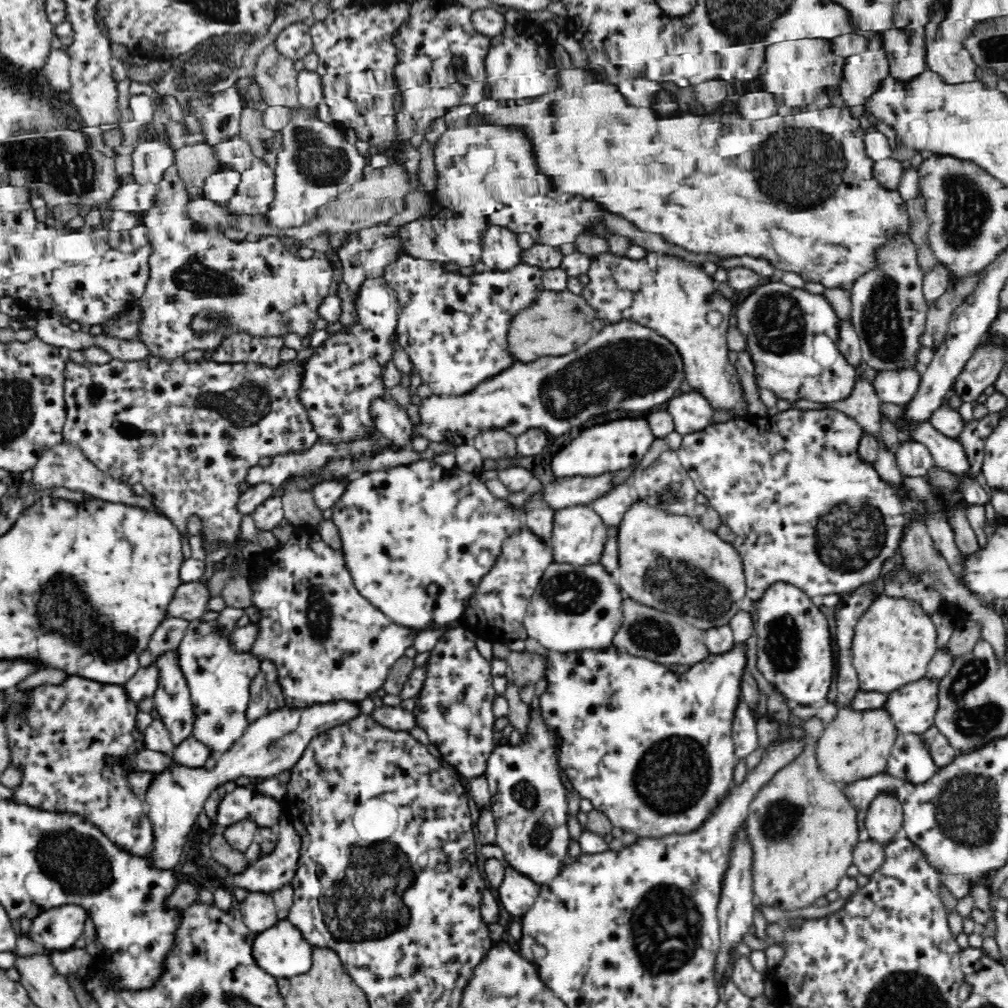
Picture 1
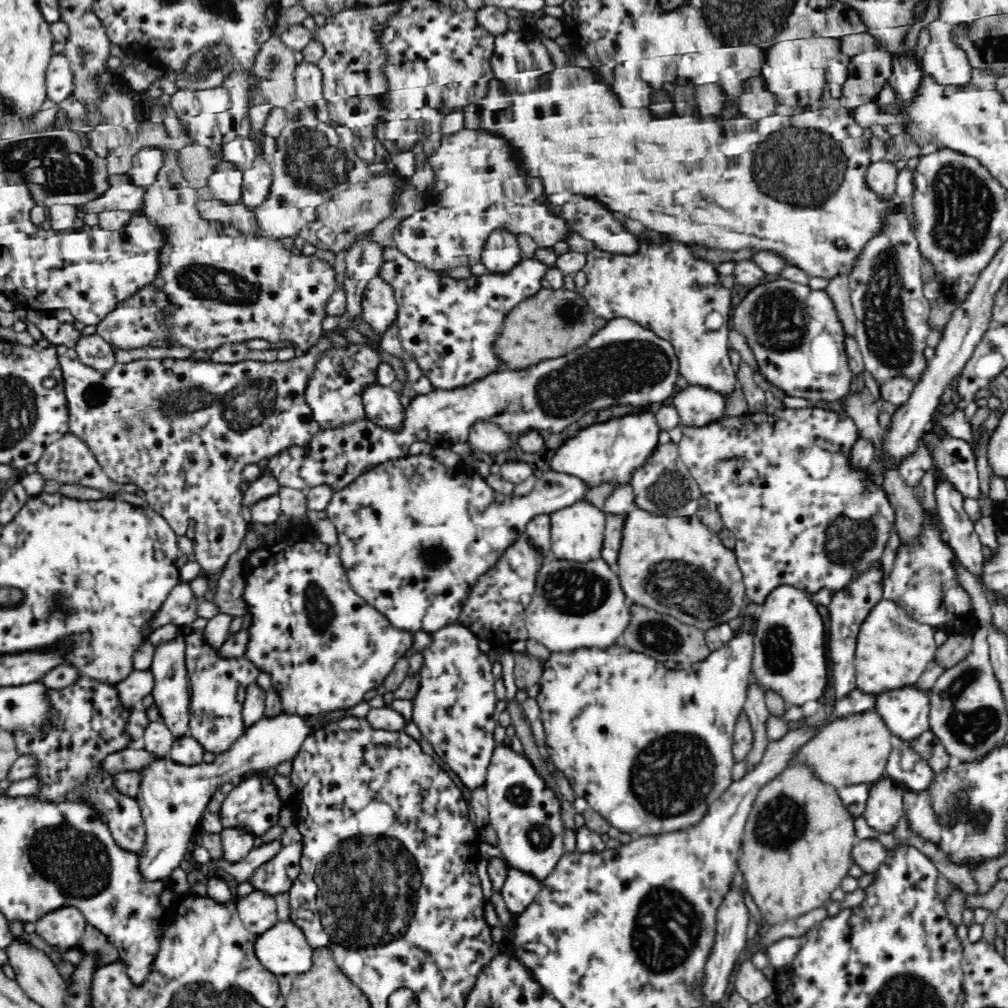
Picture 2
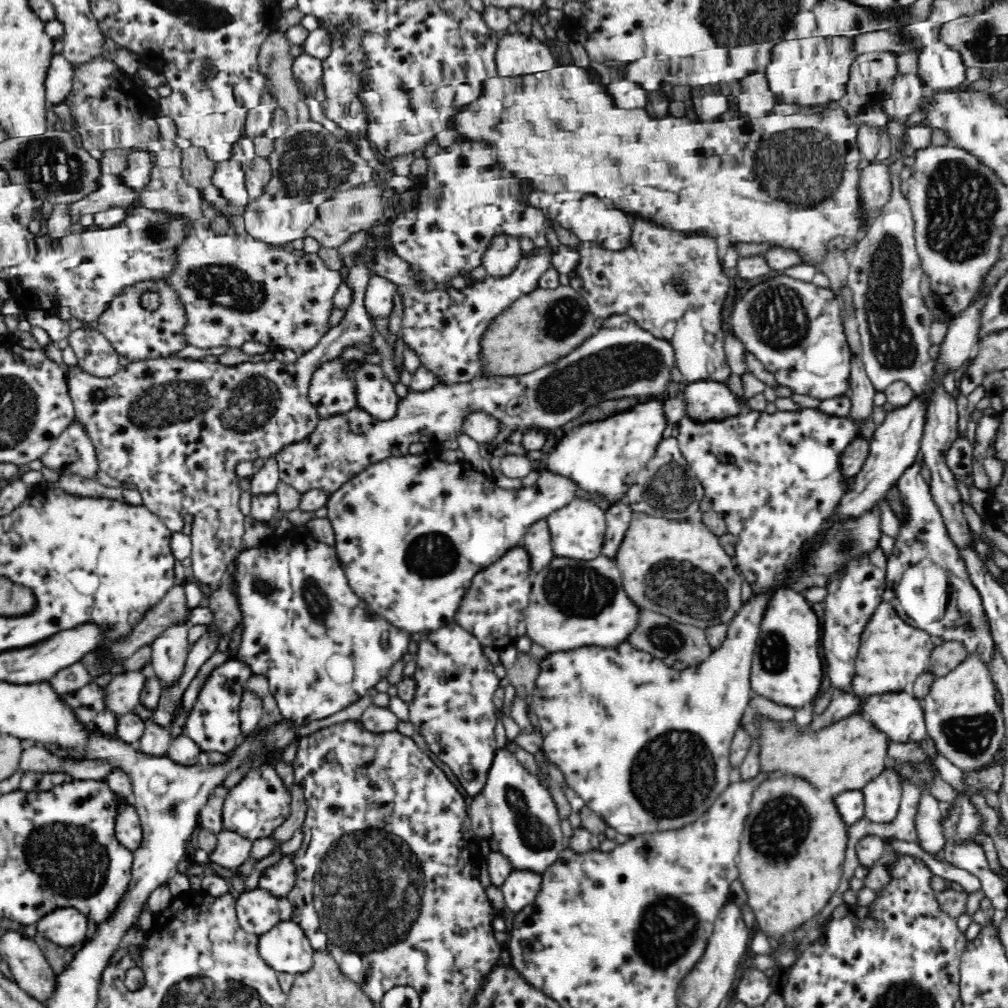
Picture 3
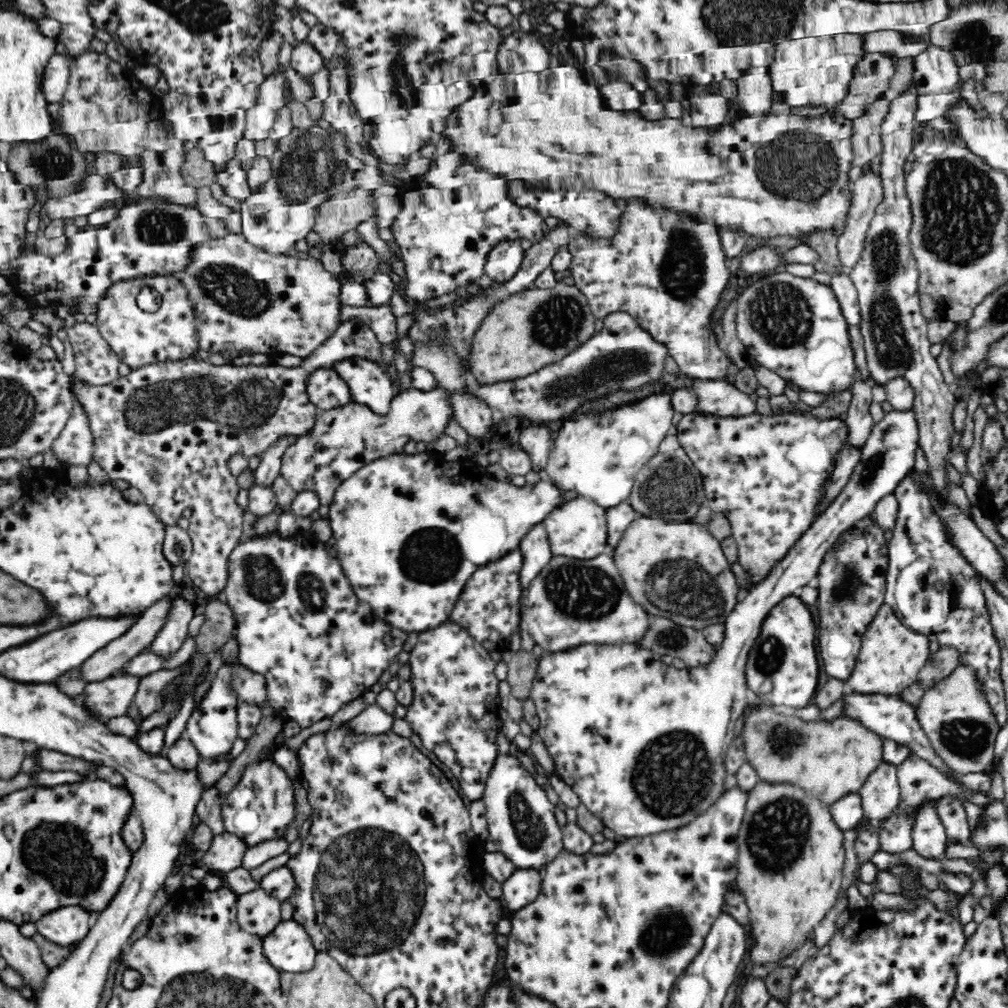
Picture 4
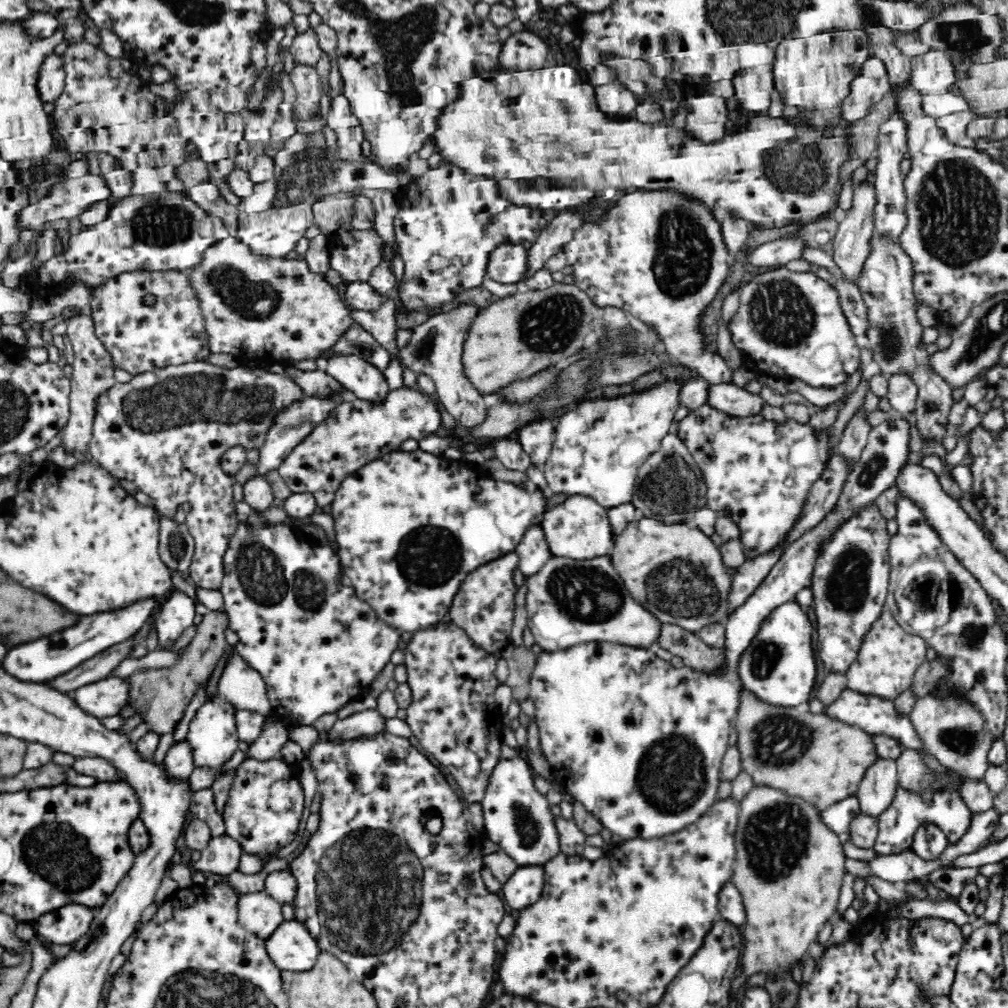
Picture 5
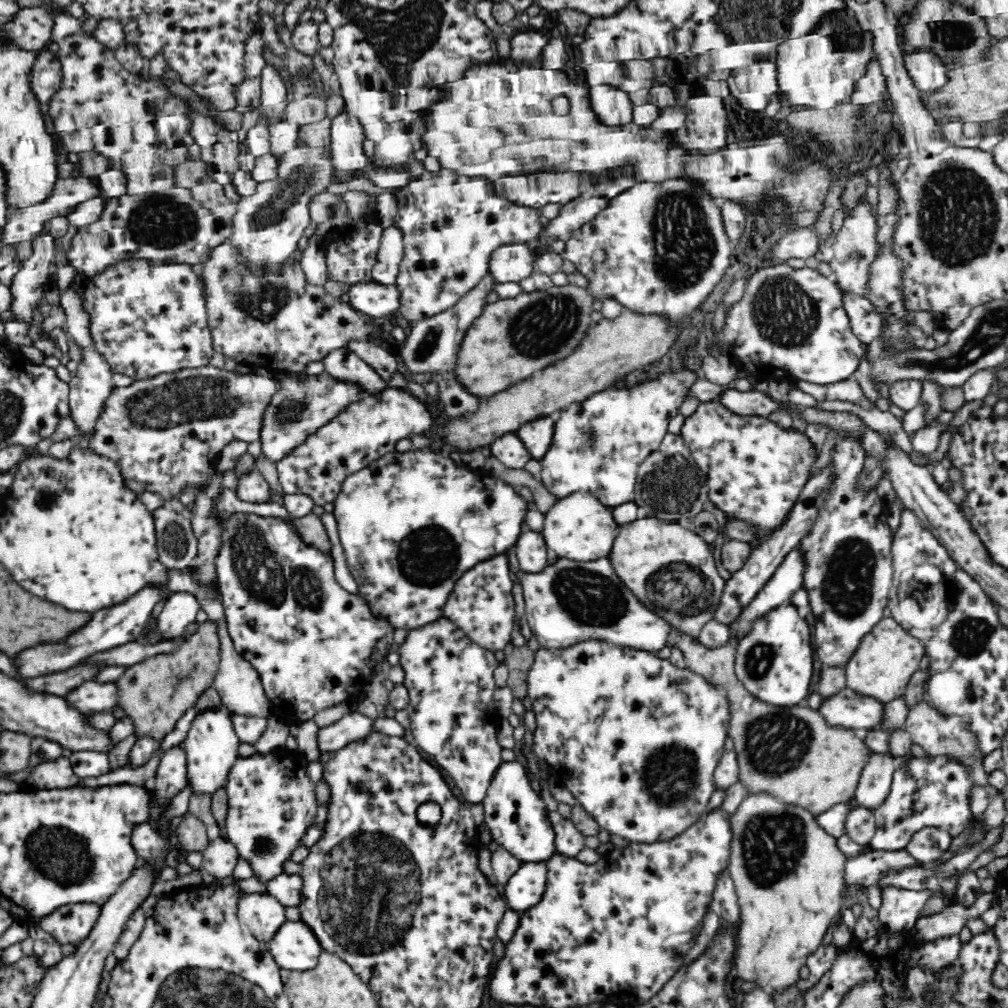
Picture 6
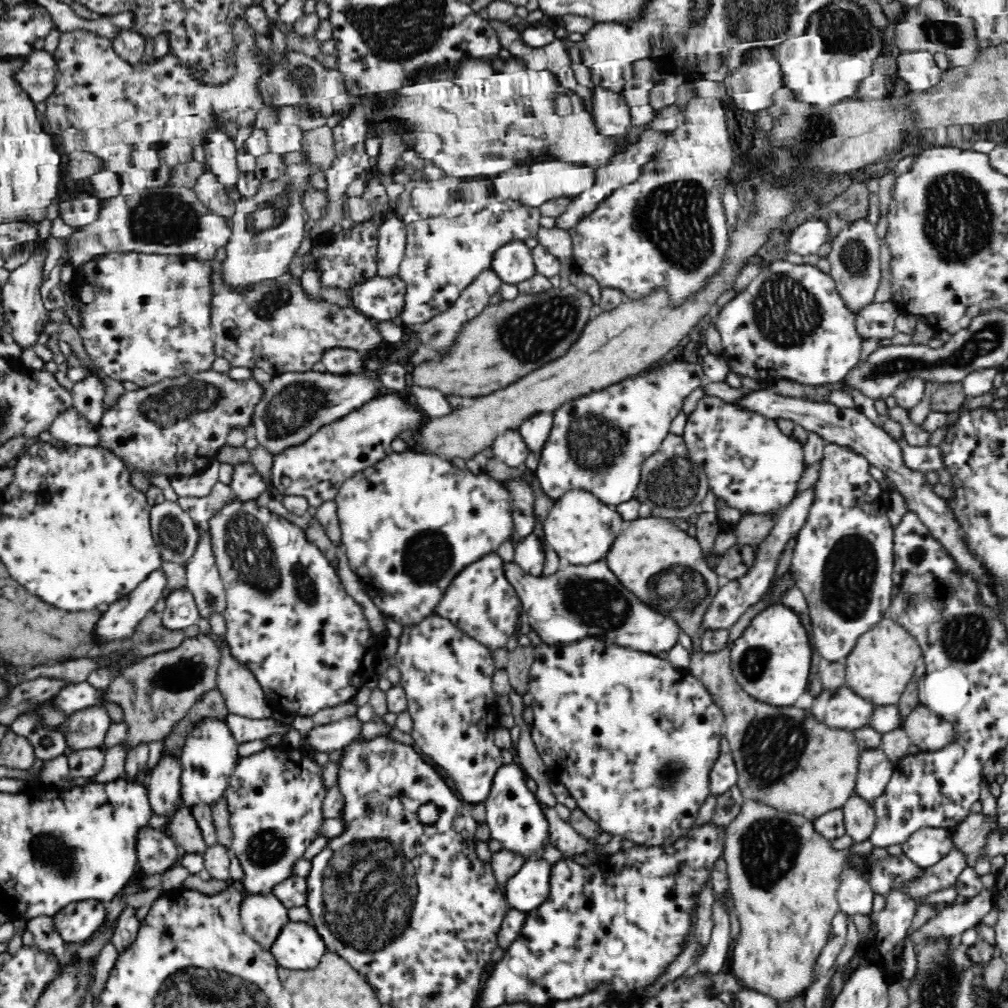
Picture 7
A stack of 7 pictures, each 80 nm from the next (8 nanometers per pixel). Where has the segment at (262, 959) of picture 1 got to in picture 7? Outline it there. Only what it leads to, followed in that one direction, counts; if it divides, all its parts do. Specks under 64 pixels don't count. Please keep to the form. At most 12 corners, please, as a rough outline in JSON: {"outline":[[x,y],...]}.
{"outline":[[288,921],[271,944],[282,968],[316,968],[325,944],[310,923]]}

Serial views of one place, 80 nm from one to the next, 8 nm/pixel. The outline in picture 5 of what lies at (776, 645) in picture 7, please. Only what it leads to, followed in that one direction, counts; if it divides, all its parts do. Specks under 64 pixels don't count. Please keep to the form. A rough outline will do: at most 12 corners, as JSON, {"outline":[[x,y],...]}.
{"outline":[[798,601],[761,622],[738,674],[776,707],[805,707],[816,680]]}

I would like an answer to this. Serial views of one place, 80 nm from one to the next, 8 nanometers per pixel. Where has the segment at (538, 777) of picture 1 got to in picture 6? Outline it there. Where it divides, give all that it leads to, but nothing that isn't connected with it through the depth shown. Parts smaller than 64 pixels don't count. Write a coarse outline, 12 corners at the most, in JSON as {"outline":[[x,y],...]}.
{"outline":[[515,759],[496,769],[486,828],[520,863],[550,860],[546,803]]}

